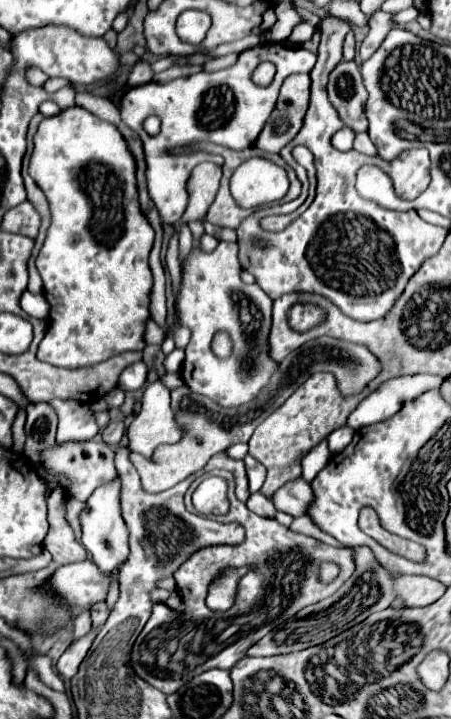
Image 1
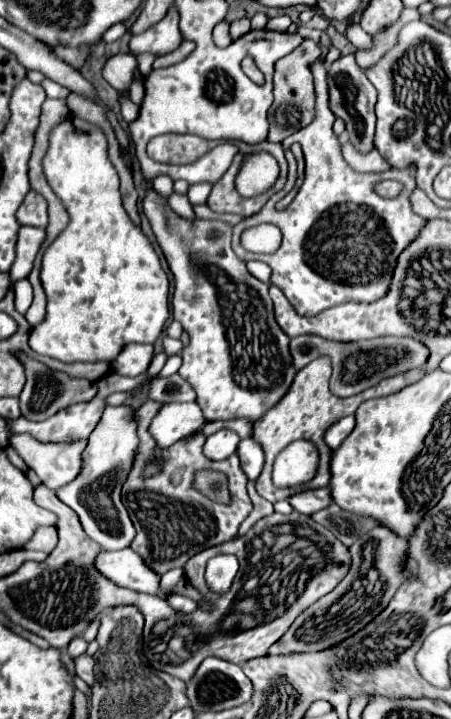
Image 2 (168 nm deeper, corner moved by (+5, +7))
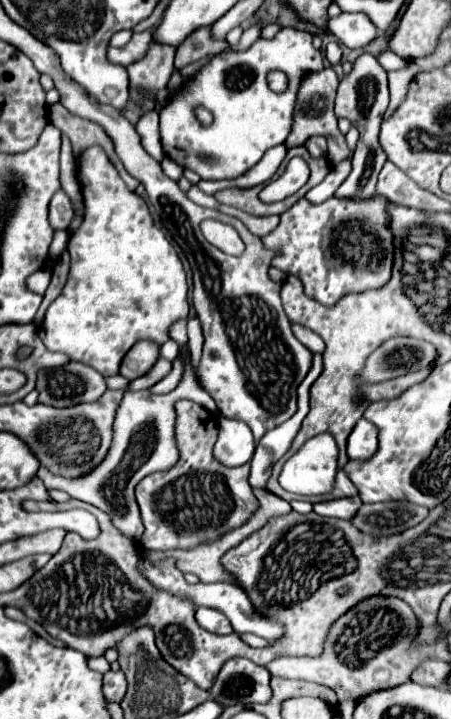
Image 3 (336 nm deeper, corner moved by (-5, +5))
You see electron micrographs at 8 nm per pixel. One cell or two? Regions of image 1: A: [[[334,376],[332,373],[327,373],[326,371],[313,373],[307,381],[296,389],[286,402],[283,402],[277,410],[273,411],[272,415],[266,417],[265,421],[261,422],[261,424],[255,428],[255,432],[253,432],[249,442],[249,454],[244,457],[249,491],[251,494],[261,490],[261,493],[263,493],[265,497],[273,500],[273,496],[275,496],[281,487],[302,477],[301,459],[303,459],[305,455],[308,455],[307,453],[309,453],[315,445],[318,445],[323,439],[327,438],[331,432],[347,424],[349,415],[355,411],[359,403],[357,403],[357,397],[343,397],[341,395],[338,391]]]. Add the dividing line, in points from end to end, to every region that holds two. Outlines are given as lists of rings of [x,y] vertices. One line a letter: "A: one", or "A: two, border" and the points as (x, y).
A: two, border (248, 454), (256, 458), (265, 467), (264, 482), (260, 489)

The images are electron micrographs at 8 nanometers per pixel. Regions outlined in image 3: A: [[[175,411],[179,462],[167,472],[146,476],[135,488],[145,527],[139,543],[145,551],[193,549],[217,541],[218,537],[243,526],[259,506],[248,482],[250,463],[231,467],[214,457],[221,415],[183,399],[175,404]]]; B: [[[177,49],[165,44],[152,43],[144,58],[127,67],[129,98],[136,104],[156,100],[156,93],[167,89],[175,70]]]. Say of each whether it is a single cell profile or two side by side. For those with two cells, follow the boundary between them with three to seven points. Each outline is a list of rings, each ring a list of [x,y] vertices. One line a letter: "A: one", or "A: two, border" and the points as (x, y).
A: one
B: one

